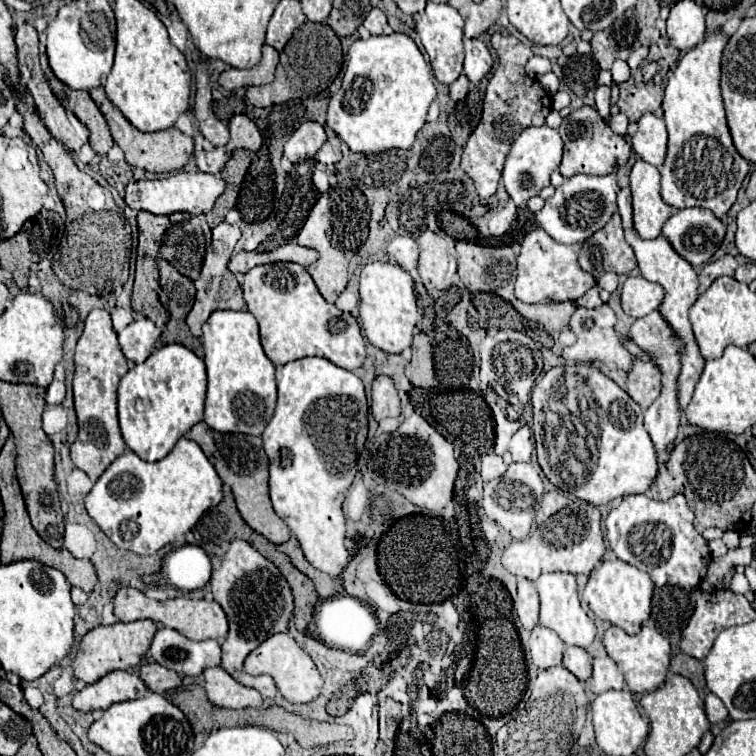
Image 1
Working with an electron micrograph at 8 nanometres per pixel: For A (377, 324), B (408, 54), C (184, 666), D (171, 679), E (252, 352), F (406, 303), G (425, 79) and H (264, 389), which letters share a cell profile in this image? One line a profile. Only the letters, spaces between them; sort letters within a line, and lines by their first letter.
A F
B G
C
D
E H

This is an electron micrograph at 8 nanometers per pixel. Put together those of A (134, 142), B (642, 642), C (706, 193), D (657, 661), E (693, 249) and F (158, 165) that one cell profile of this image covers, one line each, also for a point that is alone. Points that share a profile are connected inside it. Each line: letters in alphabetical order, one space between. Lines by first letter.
A F
B D
C
E

